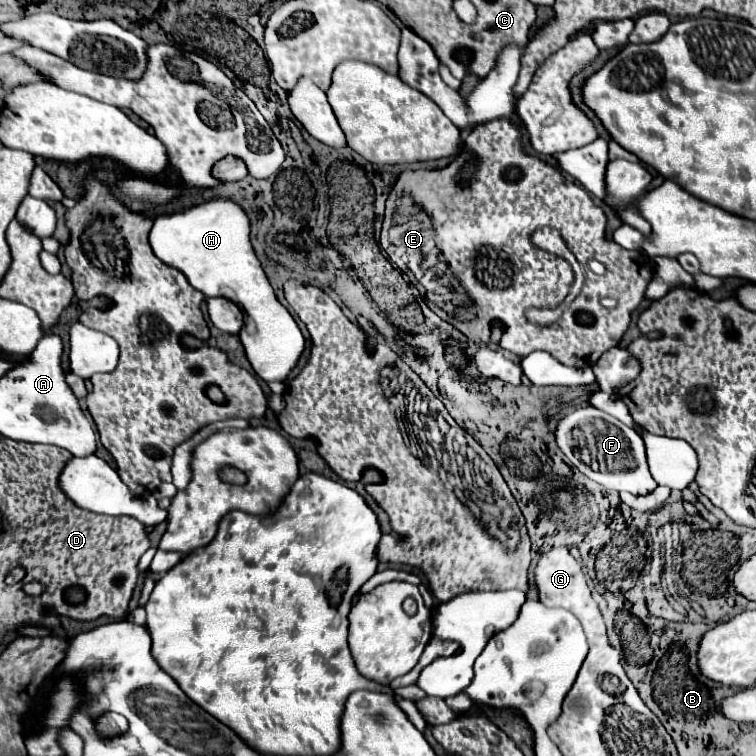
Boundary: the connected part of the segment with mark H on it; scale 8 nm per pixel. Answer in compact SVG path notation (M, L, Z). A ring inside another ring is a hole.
M214 199L180 213L162 215L152 225L150 245L154 255L166 265L180 269L194 289L202 291L206 297L226 297L246 311L256 331L248 333L242 329L240 341L258 377L270 383L284 381L290 375L306 347L306 341L294 317L276 299L274 289L250 245L250 221L236 203L230 199Z

